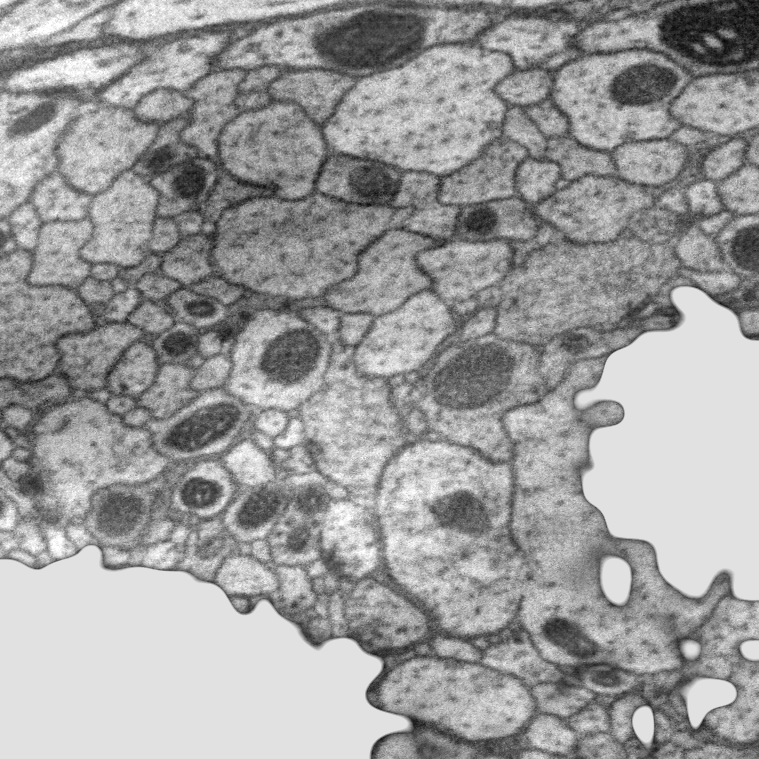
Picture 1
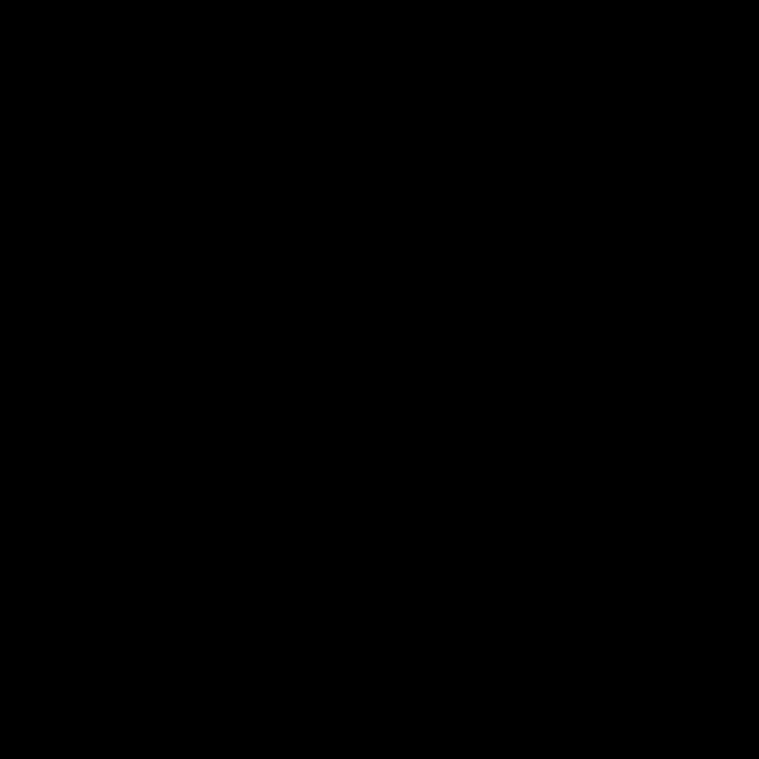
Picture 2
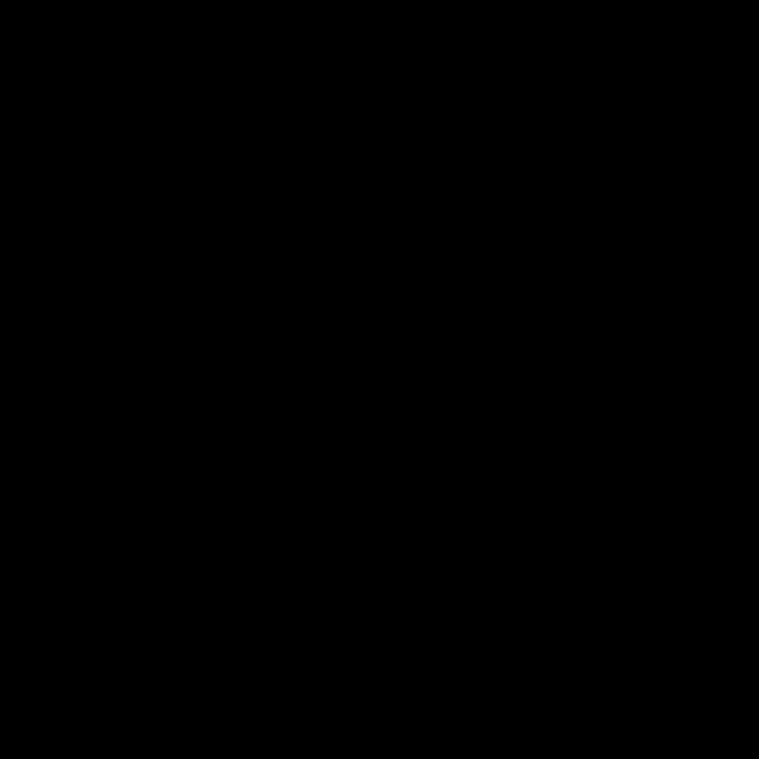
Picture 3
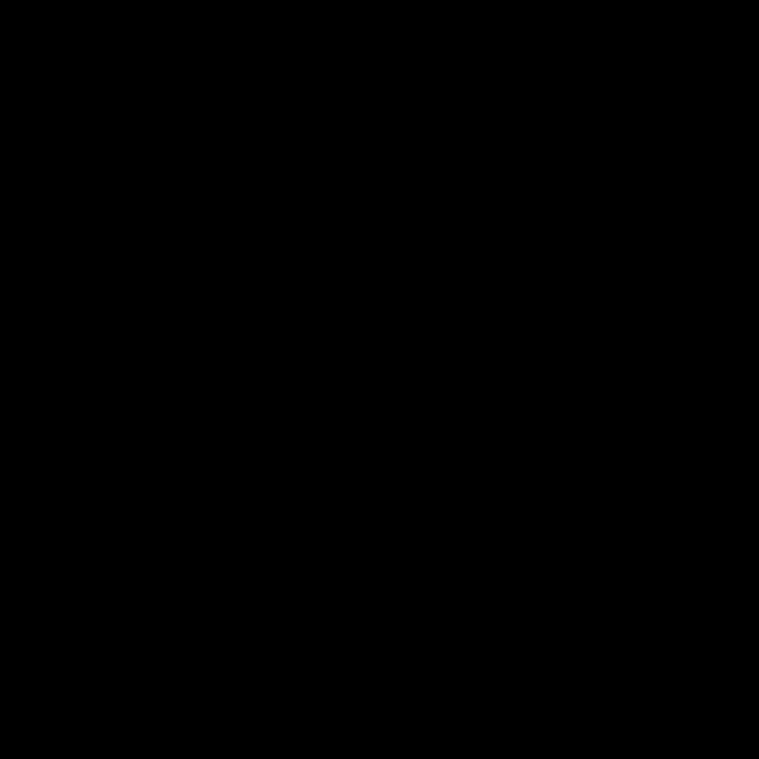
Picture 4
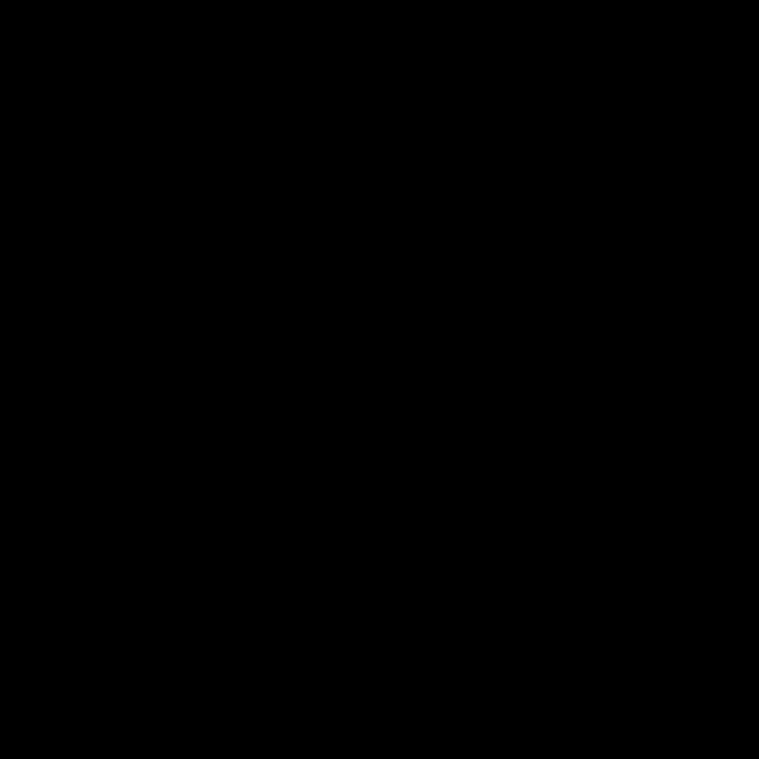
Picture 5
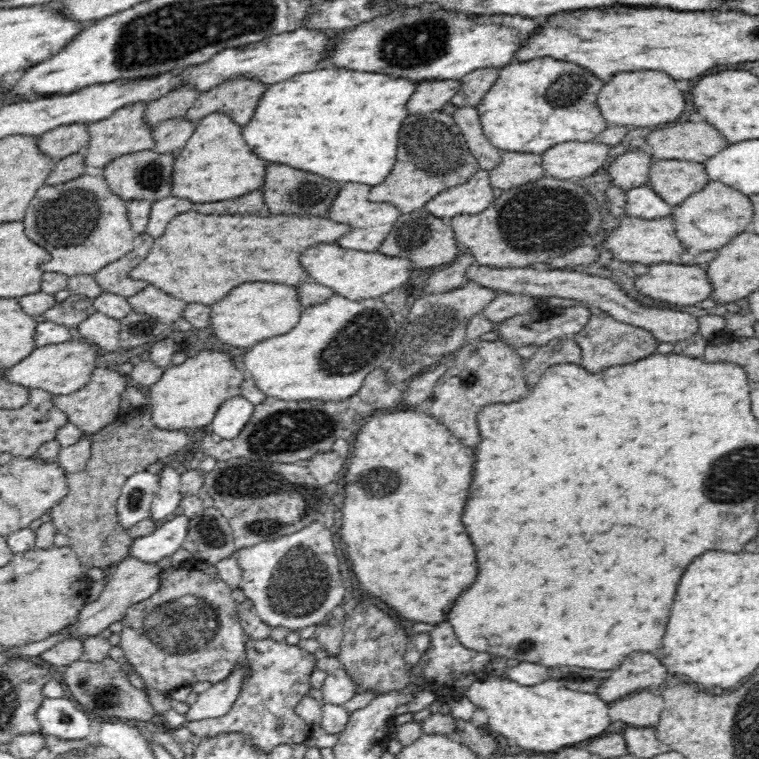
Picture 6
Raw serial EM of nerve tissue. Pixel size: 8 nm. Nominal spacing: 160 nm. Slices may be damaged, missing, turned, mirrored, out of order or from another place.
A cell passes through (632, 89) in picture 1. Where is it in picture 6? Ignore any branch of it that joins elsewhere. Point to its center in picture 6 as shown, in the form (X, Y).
(538, 103)

